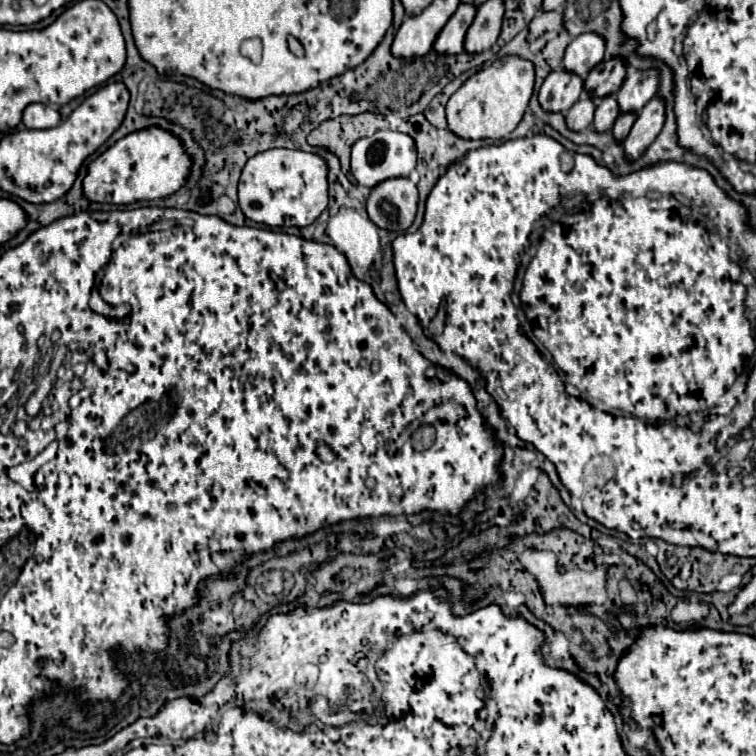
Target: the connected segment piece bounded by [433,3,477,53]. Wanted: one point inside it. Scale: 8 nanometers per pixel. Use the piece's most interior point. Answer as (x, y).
(452, 39)

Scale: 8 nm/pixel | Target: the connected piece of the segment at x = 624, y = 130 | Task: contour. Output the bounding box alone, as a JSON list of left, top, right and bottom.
[613,111,637,143]

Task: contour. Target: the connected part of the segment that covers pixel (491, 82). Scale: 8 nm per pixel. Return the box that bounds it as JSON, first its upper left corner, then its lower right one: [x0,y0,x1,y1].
[447,55,535,139]

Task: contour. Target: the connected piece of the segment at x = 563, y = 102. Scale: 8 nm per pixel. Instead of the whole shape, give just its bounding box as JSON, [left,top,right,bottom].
[539,69,585,113]

